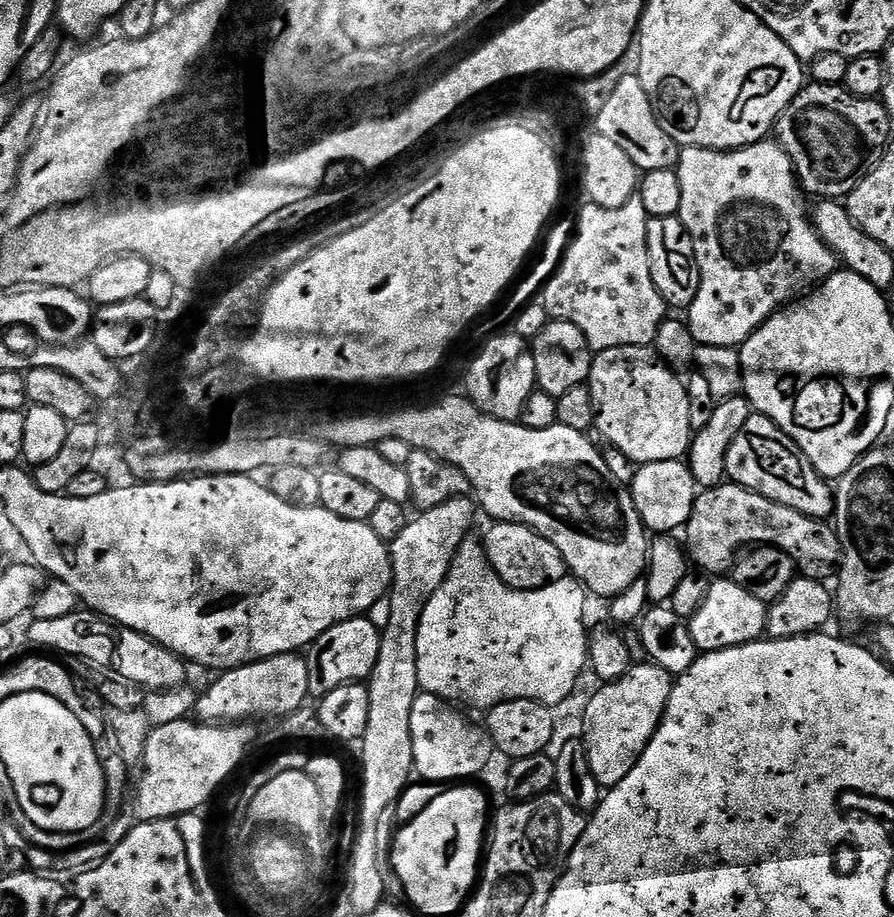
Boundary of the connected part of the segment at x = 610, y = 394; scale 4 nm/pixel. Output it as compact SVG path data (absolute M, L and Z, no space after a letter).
M626 346L599 353L592 361L592 372L588 375L587 386L594 398L595 431L600 431L608 439L607 443L618 449L634 465L683 461L687 457L694 435L690 426L688 390L685 381L651 347Z

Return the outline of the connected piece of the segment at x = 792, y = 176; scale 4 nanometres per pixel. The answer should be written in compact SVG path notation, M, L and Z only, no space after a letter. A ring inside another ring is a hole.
M765 138L756 144L747 144L744 148L731 150L681 147L680 158L676 161L674 171L678 174L678 182L682 186L682 206L678 215L694 242L694 254L700 271L698 294L692 305L686 309L686 319L697 345L739 349L740 345L746 343L750 338L750 334L754 334L754 330L758 330L758 326L762 326L762 322L769 320L775 312L779 312L784 305L792 303L801 294L823 284L829 276L833 276L838 271L836 254L830 250L830 246L826 246L826 242L818 235L816 227L812 225L810 208L809 205L804 205L806 196L801 189L800 181L796 179L796 170L792 166L792 160L775 139Z

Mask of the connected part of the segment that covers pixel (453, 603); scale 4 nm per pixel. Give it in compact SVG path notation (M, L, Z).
M469 538L462 542L460 549L456 551L456 556L452 559L452 568L448 571L448 576L434 590L430 602L426 602L426 610L422 610L422 618L418 626L418 682L420 691L429 692L435 696L441 696L446 701L457 702L461 700L464 704L469 704L472 708L481 708L487 710L498 706L502 702L511 700L533 700L539 704L557 706L576 688L576 683L580 680L580 671L589 667L588 662L588 637L589 629L584 629L584 596L586 589L579 580L575 578L565 578L547 584L544 588L535 588L534 590L518 590L512 588L509 584L504 584L502 578L498 578L488 560L484 557L484 546L479 539Z

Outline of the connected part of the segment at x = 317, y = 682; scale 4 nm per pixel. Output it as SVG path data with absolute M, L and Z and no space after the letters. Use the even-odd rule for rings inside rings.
M353 616L351 620L330 626L330 630L318 637L306 652L310 670L309 697L323 698L330 694L330 690L338 690L338 686L367 681L378 662L380 633L381 629L373 626L364 616Z

